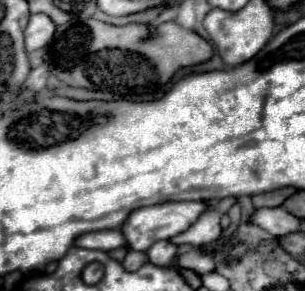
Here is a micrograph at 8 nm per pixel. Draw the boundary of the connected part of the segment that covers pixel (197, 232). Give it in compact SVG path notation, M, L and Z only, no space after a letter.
M220 200L216 204L216 208L210 208L206 210L198 222L194 226L190 226L190 230L178 234L172 238L174 244L192 244L192 246L202 246L202 244L210 244L210 242L216 242L218 236L222 234L222 228L220 228L220 216L234 204L236 200Z

